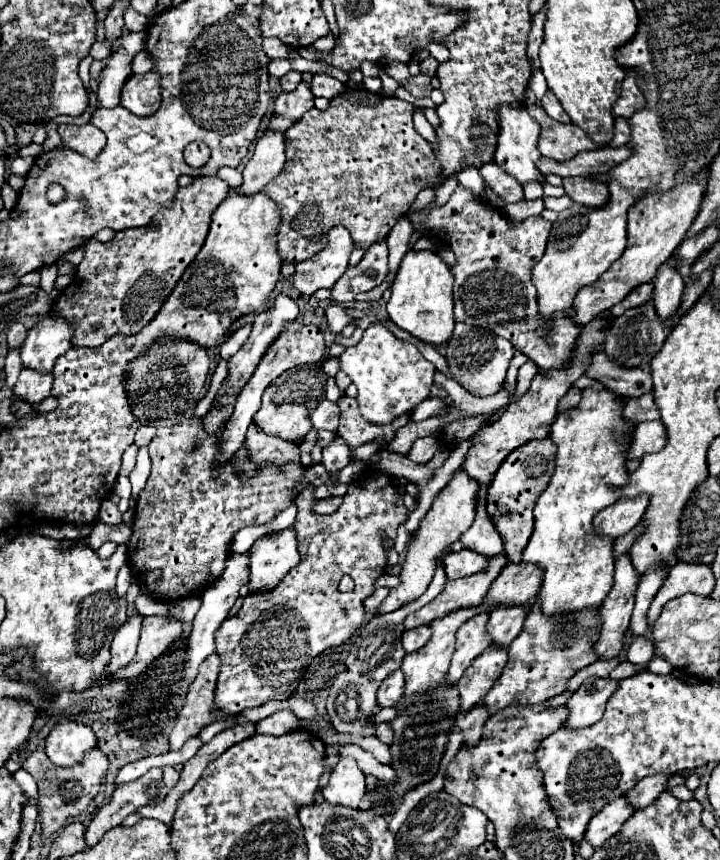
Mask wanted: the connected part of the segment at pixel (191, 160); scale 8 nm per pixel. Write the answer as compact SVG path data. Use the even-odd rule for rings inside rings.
M190 143L186 149L184 149L184 159L190 167L200 167L208 161L210 157L210 151L204 143Z

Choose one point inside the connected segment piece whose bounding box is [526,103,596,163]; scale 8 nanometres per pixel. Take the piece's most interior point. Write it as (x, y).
(560, 142)

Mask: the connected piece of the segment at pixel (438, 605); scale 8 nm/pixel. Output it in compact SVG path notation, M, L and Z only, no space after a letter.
M504 553L494 555L488 559L490 565L486 571L478 573L478 575L470 575L464 579L454 579L448 581L444 591L430 601L428 605L424 605L422 609L418 609L416 613L410 613L404 619L404 629L412 629L412 627L420 627L420 625L428 625L434 619L446 617L454 611L460 609L470 609L470 607L478 607L490 587L490 583L498 577L498 573L504 569L504 565L508 563Z

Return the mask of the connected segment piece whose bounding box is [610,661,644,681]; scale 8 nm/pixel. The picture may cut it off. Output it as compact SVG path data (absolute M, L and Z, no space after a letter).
M624 661L624 663L620 663L620 665L610 673L610 677L616 679L616 681L620 681L620 679L624 679L624 677L636 675L640 669L644 669L644 667L642 667L642 665L634 665L634 663L630 663L630 661Z

